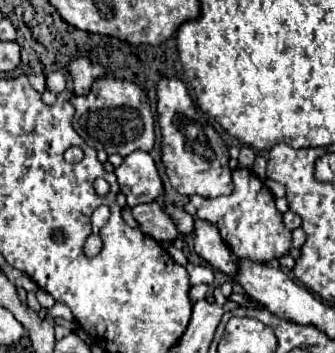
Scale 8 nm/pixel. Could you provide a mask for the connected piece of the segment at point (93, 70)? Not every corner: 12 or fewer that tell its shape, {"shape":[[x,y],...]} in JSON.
{"shape":[[72,61],[68,69],[74,93],[88,93],[88,85],[106,69],[92,61]]}

